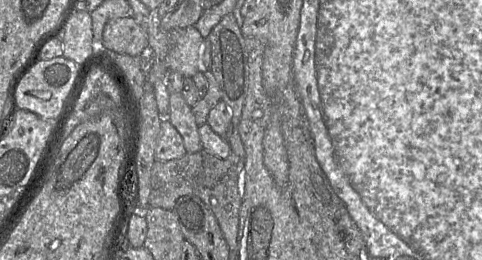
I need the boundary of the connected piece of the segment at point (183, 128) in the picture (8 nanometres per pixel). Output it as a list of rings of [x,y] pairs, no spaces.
[[[181,92],[169,95],[169,112],[165,119],[169,120],[182,136],[187,153],[196,153],[203,149],[198,131],[199,125],[192,107],[187,104]]]

